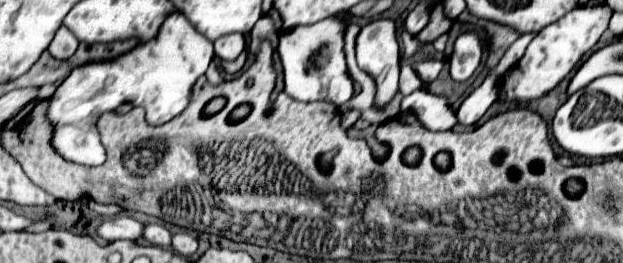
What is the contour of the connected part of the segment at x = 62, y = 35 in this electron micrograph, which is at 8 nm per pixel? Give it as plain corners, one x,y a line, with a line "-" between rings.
61,26
49,46
49,52
51,52
51,56
55,56
59,60
67,60
71,54
75,54
77,46
79,46
79,40
75,38
75,34
69,28

